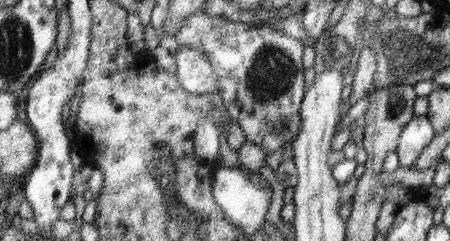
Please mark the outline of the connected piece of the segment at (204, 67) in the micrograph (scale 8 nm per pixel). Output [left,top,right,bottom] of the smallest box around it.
[176,45,221,95]

